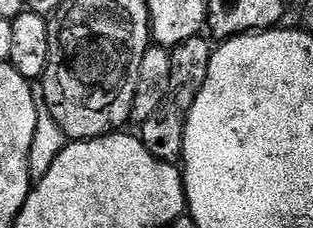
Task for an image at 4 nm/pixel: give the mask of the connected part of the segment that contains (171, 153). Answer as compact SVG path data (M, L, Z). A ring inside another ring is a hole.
M198 34L190 37L190 41L182 41L182 45L171 48L170 89L166 89L162 105L158 105L158 109L154 109L154 113L150 113L150 117L138 127L138 138L144 142L149 153L163 163L175 164L184 153L188 114L206 81L214 50L213 44L208 44L204 38L203 34Z

